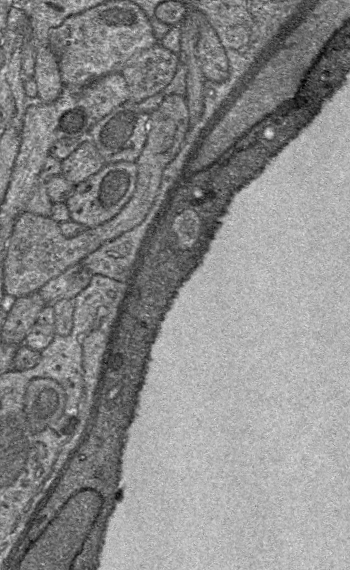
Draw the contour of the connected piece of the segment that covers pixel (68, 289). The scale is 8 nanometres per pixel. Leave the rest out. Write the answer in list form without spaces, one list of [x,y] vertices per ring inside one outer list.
[[[80,263],[67,268],[60,275],[50,279],[37,292],[46,305],[62,299],[74,299],[86,286],[92,274]]]

